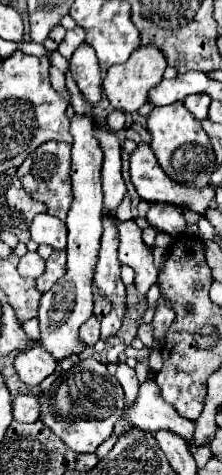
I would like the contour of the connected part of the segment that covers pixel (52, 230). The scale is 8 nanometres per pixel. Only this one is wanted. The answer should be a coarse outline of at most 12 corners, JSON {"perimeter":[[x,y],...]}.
{"perimeter":[[37,214],[29,226],[31,240],[63,250],[65,224],[51,214]]}

